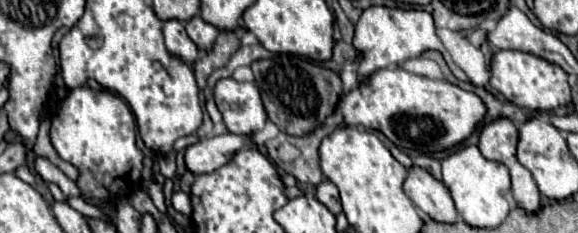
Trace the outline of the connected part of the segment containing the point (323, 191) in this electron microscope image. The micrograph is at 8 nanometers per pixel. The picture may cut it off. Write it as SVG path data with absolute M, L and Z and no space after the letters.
M325 180L323 184L317 186L317 200L327 206L335 216L341 212L341 200L339 200L339 190L335 184Z

